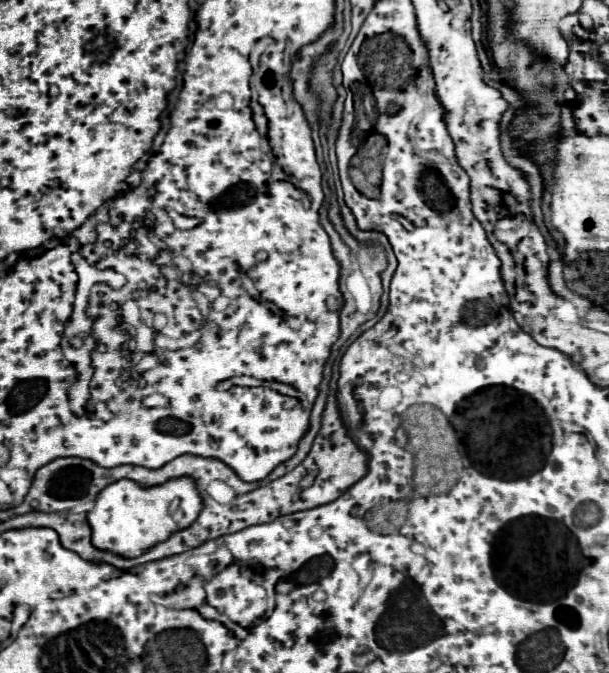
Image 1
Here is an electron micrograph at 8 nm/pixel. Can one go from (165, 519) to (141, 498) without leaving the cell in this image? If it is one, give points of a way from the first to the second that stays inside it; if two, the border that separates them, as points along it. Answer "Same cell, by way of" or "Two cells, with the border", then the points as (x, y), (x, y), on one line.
Same cell, by way of (149, 511)

